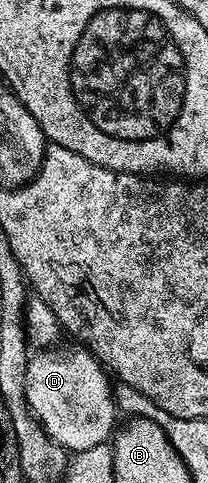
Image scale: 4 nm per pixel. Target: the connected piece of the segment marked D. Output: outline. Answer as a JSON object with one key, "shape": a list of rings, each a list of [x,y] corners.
{"shape":[[[81,351],[75,356],[35,355],[26,368],[26,405],[42,431],[70,454],[106,444],[116,428],[111,377],[94,355]]]}

